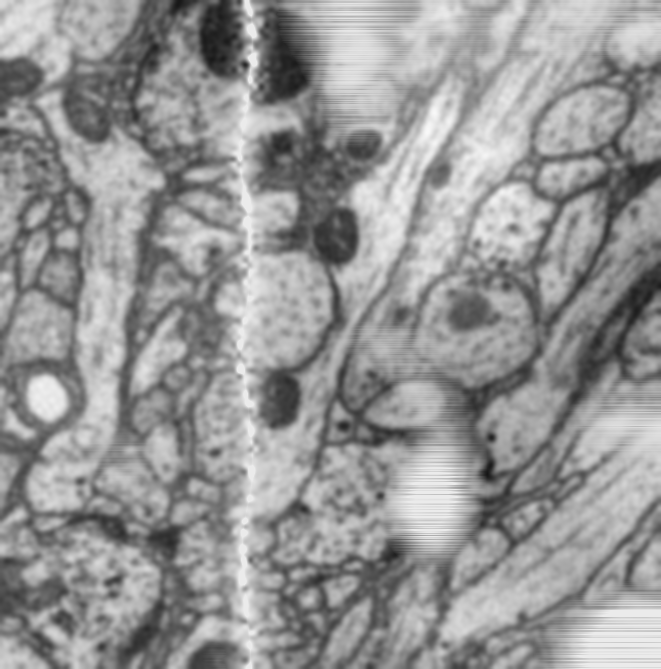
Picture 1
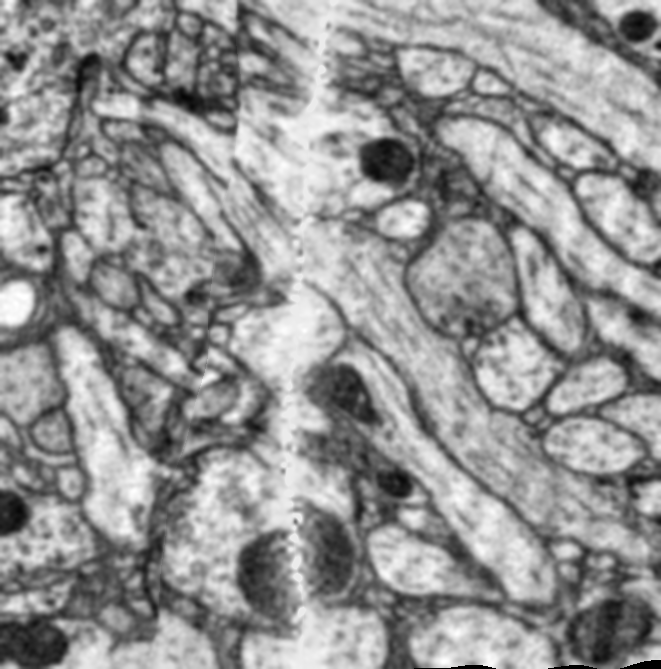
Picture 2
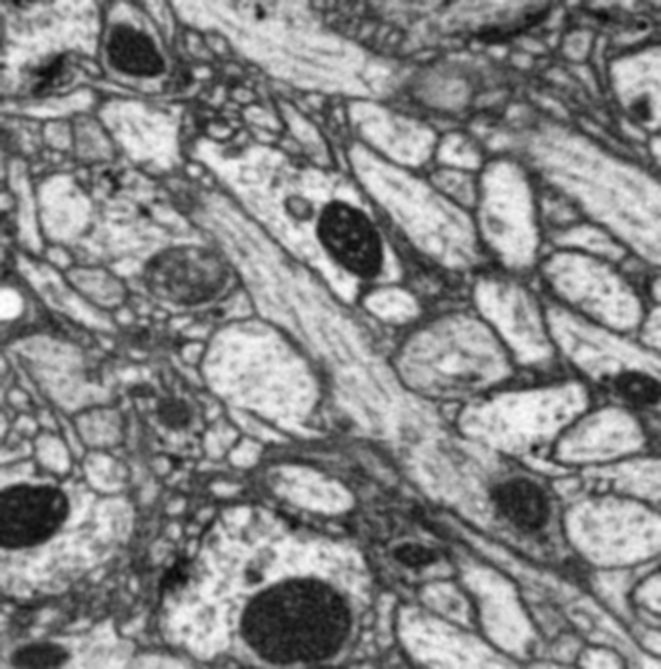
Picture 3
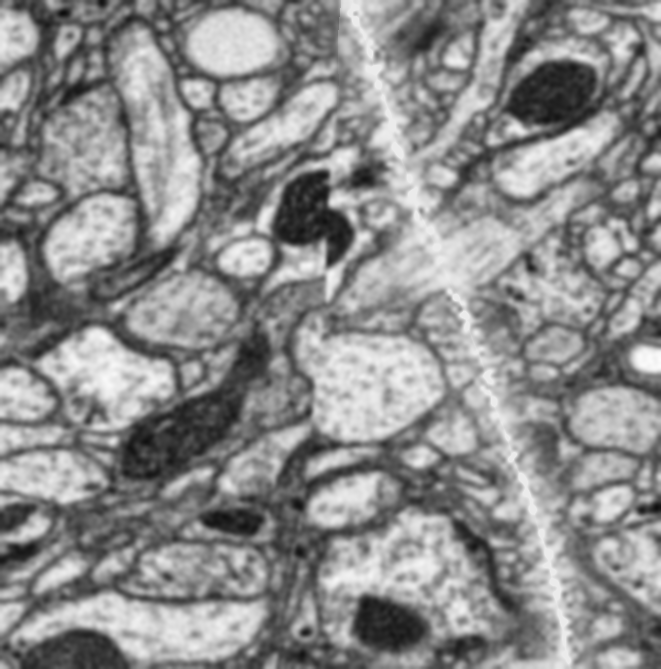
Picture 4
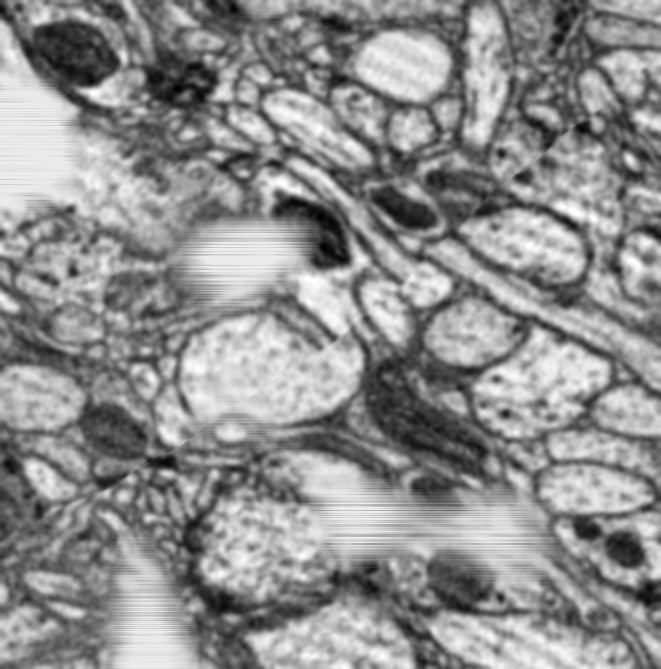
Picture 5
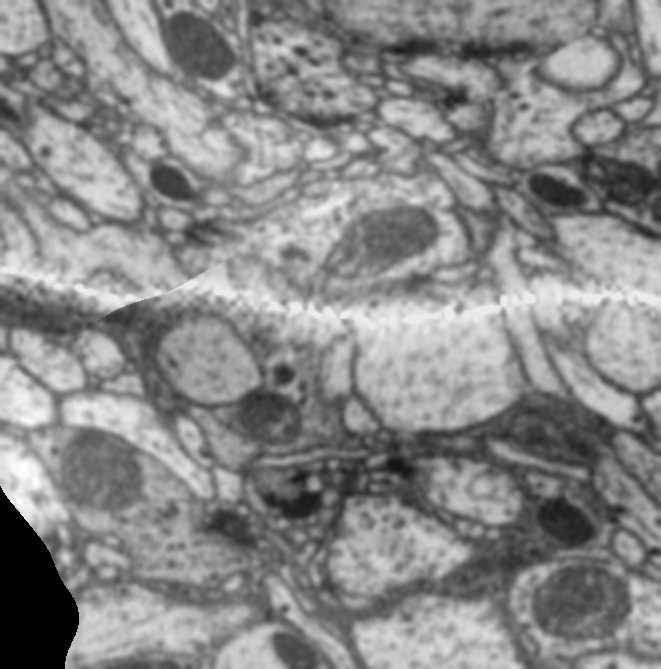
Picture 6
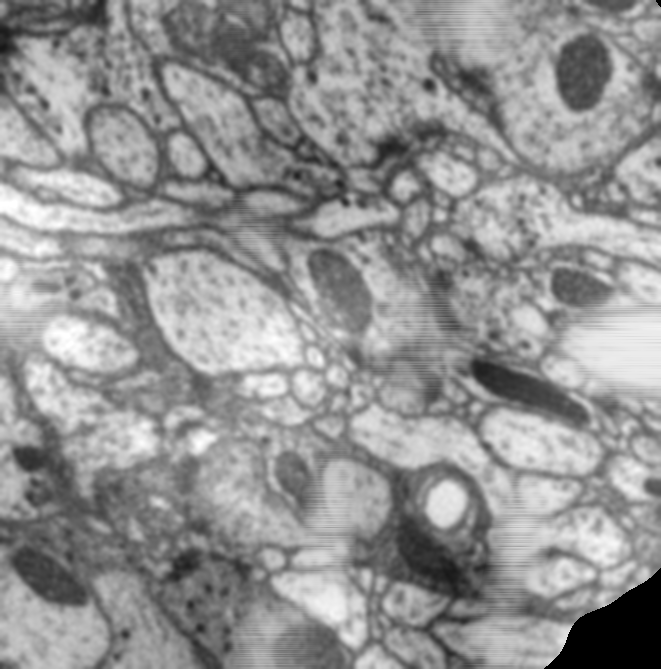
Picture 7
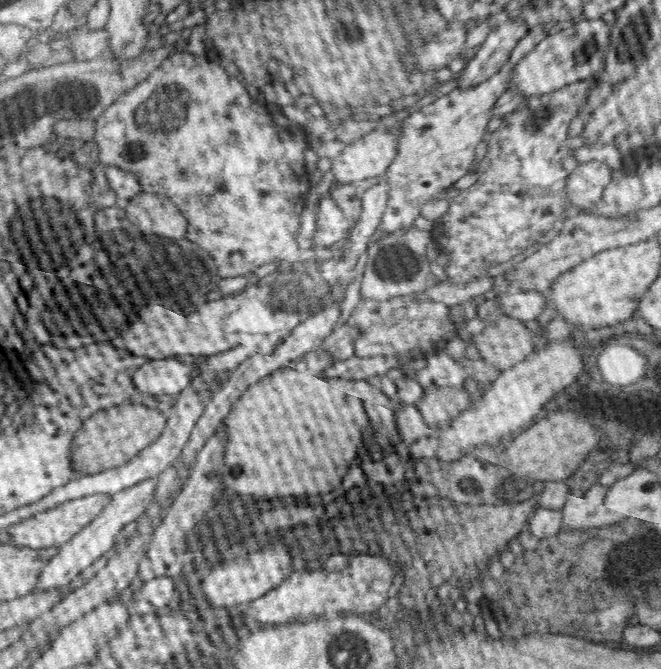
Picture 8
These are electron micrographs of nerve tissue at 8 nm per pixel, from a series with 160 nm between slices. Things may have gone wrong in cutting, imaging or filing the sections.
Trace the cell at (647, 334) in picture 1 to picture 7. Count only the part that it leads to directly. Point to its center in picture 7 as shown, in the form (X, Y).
(223, 125)

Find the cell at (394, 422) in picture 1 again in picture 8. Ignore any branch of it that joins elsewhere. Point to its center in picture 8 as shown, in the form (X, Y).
(165, 377)

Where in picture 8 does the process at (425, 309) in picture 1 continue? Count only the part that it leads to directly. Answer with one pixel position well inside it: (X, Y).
(110, 438)

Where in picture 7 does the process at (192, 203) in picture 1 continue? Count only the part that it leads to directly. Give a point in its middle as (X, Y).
(308, 387)

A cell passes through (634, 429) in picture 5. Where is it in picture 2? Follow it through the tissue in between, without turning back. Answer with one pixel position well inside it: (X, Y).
(598, 379)

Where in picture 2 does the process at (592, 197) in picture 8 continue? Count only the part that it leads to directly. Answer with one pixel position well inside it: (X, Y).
(103, 218)

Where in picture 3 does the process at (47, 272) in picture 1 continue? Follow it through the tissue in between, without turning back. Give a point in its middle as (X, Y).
(106, 428)

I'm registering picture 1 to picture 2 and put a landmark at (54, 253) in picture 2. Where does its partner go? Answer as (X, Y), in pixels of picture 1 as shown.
(111, 435)

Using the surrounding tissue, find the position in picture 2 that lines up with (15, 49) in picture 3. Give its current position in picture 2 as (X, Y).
(45, 48)

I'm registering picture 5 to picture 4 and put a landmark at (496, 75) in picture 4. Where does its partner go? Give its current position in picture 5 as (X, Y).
(125, 36)

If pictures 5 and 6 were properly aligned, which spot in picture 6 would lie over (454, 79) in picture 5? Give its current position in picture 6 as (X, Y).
(623, 84)

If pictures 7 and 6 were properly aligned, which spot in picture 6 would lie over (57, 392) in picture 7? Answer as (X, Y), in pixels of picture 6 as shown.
(455, 539)

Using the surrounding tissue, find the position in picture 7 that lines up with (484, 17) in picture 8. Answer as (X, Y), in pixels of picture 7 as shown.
(638, 181)

